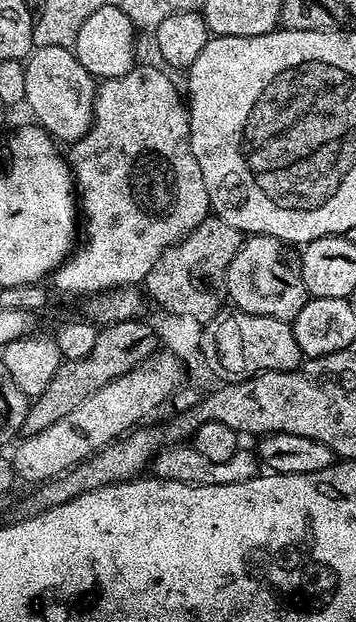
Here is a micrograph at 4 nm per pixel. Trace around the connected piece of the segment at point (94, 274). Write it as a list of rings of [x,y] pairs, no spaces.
[[[136,64],[131,70],[124,72],[124,76],[105,79],[97,87],[94,95],[94,122],[90,125],[89,132],[79,142],[73,143],[69,147],[70,173],[74,175],[74,184],[80,195],[80,218],[84,223],[84,233],[69,259],[63,262],[52,275],[55,288],[62,294],[93,296],[102,294],[106,290],[116,290],[120,286],[137,287],[139,284],[145,283],[148,272],[152,272],[152,264],[156,264],[156,260],[160,260],[160,252],[164,252],[169,246],[176,245],[182,238],[187,238],[211,213],[208,188],[204,188],[204,176],[200,173],[200,164],[196,164],[196,156],[192,153],[190,112],[184,101],[183,91],[181,94],[177,84],[165,74],[167,71],[162,70],[157,70],[154,66]]]

